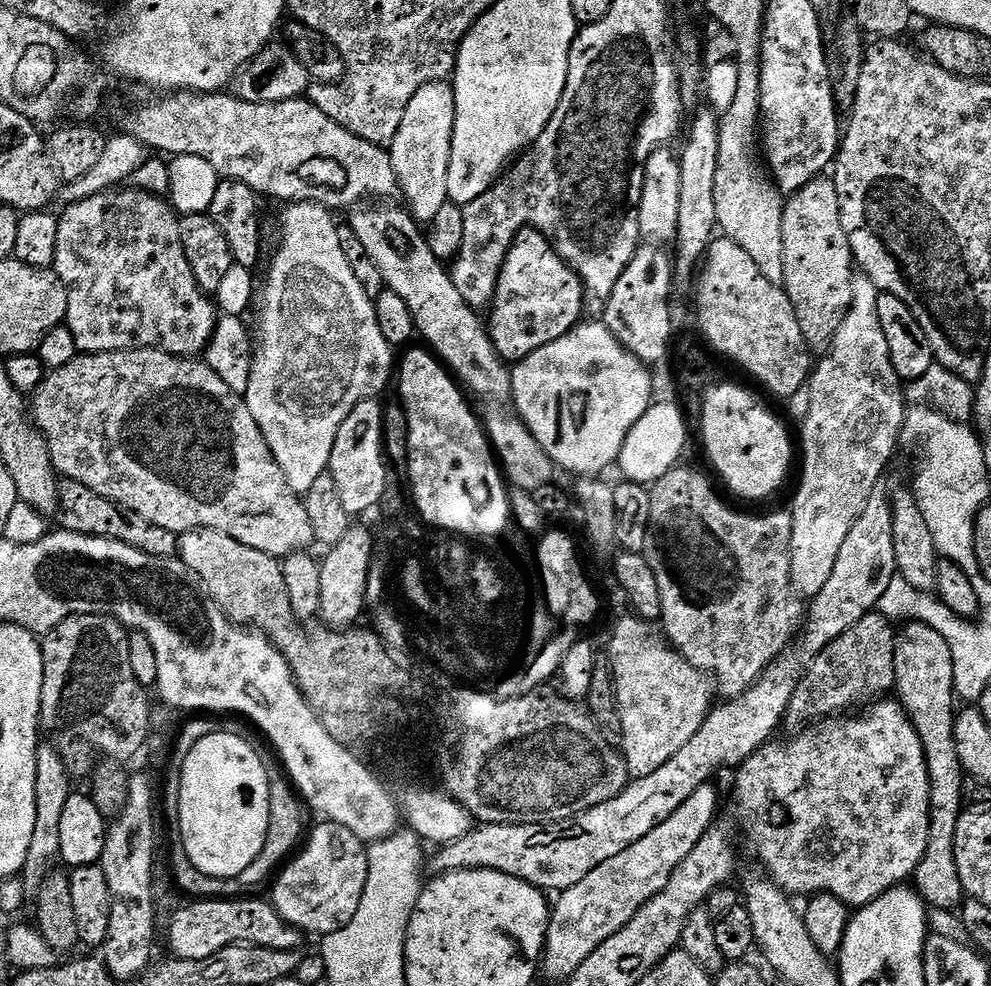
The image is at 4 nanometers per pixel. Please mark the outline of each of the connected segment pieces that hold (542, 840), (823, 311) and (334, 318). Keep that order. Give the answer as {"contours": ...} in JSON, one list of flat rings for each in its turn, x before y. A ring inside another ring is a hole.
{"contours":[[[837,560,826,586,810,600,802,631,795,643,742,695,724,702,721,708,720,705,713,707,698,734,694,734,694,738,690,738,690,742,686,742,686,746,682,746,682,750,678,750,678,754,674,754,674,758,670,758,670,762,660,766,654,774,633,779,624,787,622,794,610,798,610,802,602,802,586,810,567,826,552,826,541,831,544,833,537,840,528,840,530,828,526,825,516,828,513,824,480,824,454,843,443,845,433,860,431,857,430,868,440,878,448,872,485,868,524,880,545,893,559,894,570,886,578,886,590,870,610,862,610,858,646,838,646,834,666,822,666,818,670,818,670,814,674,814,678,806,694,794,694,790,709,783,719,768,736,770,741,764,749,763,755,752,775,737,772,735,780,719,789,715,792,696,817,654,877,607,882,594,886,593,884,584,868,584,868,576,848,580,844,572,848,572,848,568,844,568,844,560]],[[831,179,812,180,785,203,782,218,785,250,782,287,796,307,806,344,816,354,828,352,852,304,852,244,844,233,840,202]],[[289,203,288,208,280,216,280,232,284,235,284,241,280,244,280,249,276,252,276,257,272,260,272,265,268,268,268,289,264,292,264,301,260,304,260,337,256,340,256,353,250,357,251,368,249,370,248,390,242,396,248,404,254,421,258,424,258,430,262,438,266,440,266,446,271,452,271,456,276,460,285,475,286,482,293,492,297,494,308,493,314,482,319,477,328,472,330,454,334,450,334,438,346,422,346,418,358,406,358,402,369,399,376,391,394,376,394,360,392,364,392,348,388,345,388,340,384,337,384,328,380,325,380,320,376,317,376,308,372,305,372,300,368,297,368,292,364,289,362,281,356,277,356,272,352,269,352,264,348,261,348,256,344,253,344,244,340,241,340,232,336,229,336,220,331,211,323,204,297,204]]]}

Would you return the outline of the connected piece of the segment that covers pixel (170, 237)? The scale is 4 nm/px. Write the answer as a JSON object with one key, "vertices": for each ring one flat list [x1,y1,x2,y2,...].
{"vertices":[[113,190,110,192,103,192,97,196,91,196,86,198,82,202,77,204,69,205,63,210,64,213,59,213,58,219,60,222,60,237,58,238,58,246,56,247,56,263,54,265,54,271,56,277,64,283,64,289,68,292,68,315,66,317,66,327,72,331,74,336,74,342,76,343,77,349,84,354,95,354,98,352,126,352,129,350,135,350,138,348,154,348,162,352,171,352,173,354,187,354,189,357,196,358,201,355,208,347,212,335,215,332,215,326,218,317,217,305,213,303,211,299,205,294,205,292,196,284,194,274,190,270,190,262,186,258,186,250,182,246,182,234,180,233,180,220,178,219,178,213,175,208,172,207,171,203,167,199,161,198,159,195,151,192,142,192,139,190,131,190,132,192,124,192,125,190]]}

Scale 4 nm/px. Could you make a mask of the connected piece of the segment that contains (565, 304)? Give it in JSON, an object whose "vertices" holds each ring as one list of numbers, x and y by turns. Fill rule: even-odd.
{"vertices":[[526,228,526,234,532,234,532,246,544,246,542,248,542,268,544,268,544,276,500,276,498,278,496,297,490,305,490,313,492,312,490,332,496,353,505,362,522,361,530,354,534,354,534,350,538,350,542,346,546,346,550,342,554,342,558,338,565,336,568,332,571,332,577,324,581,323,583,316,580,315,584,312,584,300,586,301,584,281,580,279,580,275,560,256,552,241,536,228],[556,264,560,264,568,274,573,275,554,276,554,270,556,270,554,266],[546,266,552,268,552,276,546,276]]}

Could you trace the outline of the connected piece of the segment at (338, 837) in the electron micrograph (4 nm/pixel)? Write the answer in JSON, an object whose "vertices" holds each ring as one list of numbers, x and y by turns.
{"vertices":[[327,823,318,825,313,832,311,829,306,843,299,849,300,857,298,852,295,859,283,865,270,895,272,907,286,923,304,934,317,932,320,938,342,930,351,922,358,902,362,902,362,890,366,890,368,877,366,844,355,836,353,829]]}

